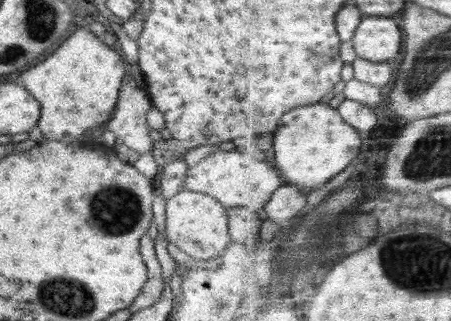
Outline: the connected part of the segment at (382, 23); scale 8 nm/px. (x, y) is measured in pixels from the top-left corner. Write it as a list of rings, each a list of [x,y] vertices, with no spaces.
[[[365,16],[352,41],[359,57],[386,62],[401,53],[404,33],[391,17]]]

